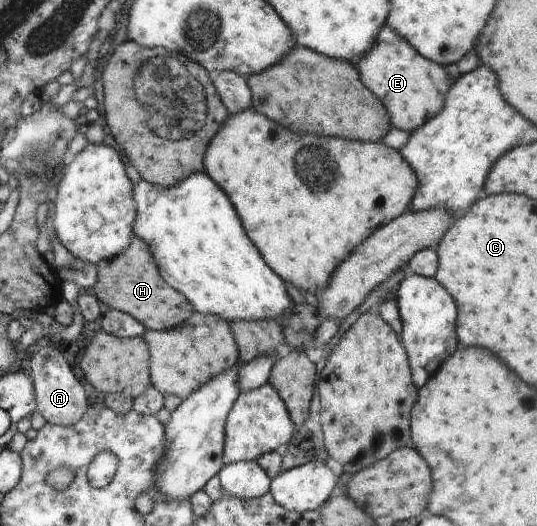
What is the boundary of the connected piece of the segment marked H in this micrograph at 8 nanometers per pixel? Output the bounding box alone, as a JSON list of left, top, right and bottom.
[95,235,194,331]

